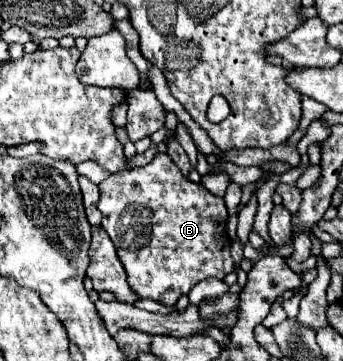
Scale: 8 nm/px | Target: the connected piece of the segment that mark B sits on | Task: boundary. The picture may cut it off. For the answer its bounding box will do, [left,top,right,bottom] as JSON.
[97,152,233,306]

